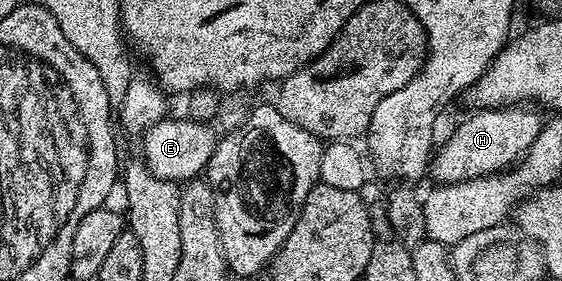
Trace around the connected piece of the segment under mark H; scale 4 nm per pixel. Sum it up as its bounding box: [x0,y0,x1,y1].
[431,106,541,186]

